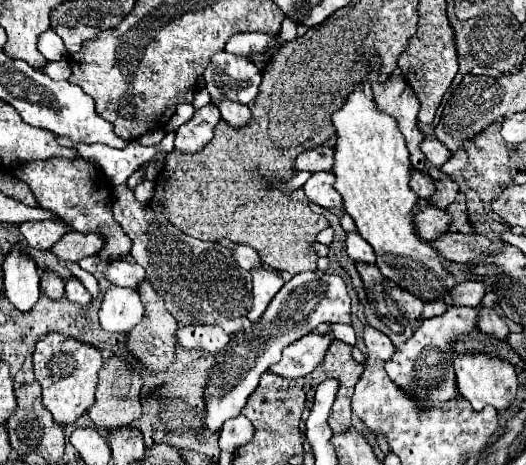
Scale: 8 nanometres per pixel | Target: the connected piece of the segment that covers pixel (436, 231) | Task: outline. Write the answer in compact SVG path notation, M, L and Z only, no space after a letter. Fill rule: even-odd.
M420 199L418 207L414 209L414 223L416 223L418 235L424 241L434 241L434 239L442 237L444 233L448 233L450 223L452 223L452 215L448 211L436 209L434 205Z

